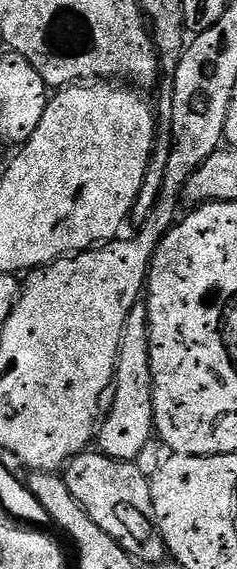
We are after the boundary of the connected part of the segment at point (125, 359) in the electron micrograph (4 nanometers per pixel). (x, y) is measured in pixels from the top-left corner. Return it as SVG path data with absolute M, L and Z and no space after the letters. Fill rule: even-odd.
M139 303L132 307L124 323L118 352L118 370L114 372L112 396L109 398L108 408L105 410L96 438L96 445L101 453L121 461L137 462L139 460L140 451L144 450L156 433L152 403L153 390L148 311L145 304Z

